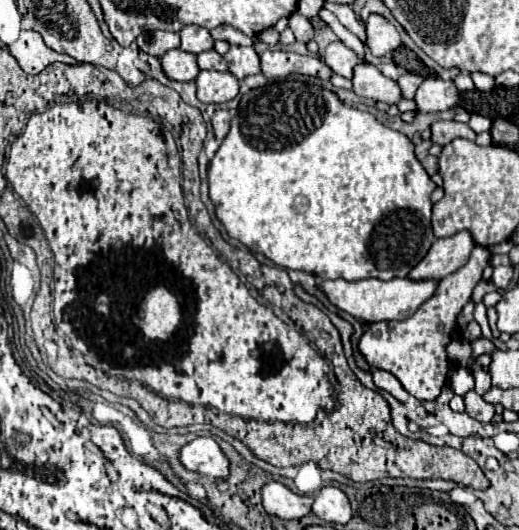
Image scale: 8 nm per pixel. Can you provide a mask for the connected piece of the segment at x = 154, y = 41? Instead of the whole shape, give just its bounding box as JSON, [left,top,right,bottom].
[137,31,179,57]

